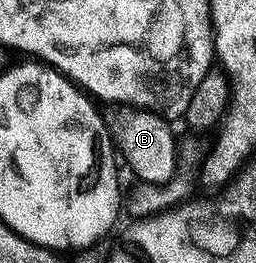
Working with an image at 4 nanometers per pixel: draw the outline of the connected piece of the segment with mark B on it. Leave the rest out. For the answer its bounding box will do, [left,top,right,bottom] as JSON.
[104,105,180,183]

